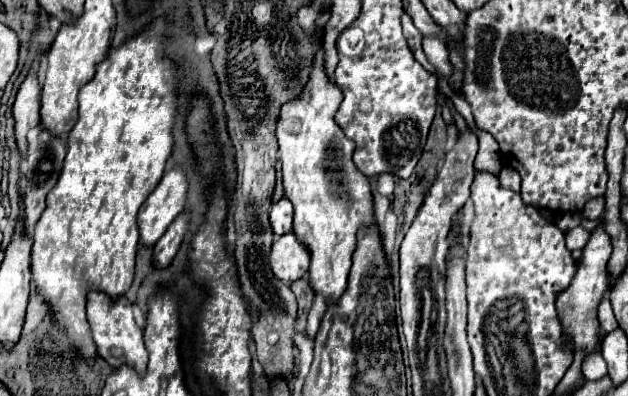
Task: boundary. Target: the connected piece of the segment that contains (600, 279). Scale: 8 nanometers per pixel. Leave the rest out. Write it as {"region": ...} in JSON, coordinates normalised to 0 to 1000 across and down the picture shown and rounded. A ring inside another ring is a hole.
{"region":[[[955,566],[943,596],[939,611],[930,626],[930,646],[920,662],[920,682],[917,697],[911,707],[911,717],[889,742],[889,788],[892,788],[892,813],[898,813],[898,833],[911,848],[914,879],[930,879],[933,894],[955,884],[955,818],[952,818],[952,768],[962,747],[962,737],[968,732],[968,652],[975,641],[975,616],[971,616],[971,596],[962,586],[962,571]]]}

